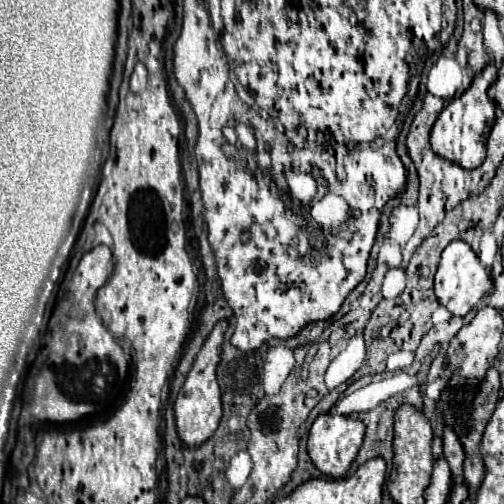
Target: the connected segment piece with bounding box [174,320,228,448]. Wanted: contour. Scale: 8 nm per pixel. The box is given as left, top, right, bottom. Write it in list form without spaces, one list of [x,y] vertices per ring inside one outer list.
[[[220,320],[214,330],[210,332],[208,340],[204,342],[202,350],[198,352],[192,370],[186,376],[186,382],[176,398],[174,404],[174,416],[176,416],[176,428],[178,428],[178,436],[182,438],[182,442],[190,448],[200,446],[202,442],[206,442],[214,430],[218,428],[218,422],[222,418],[222,402],[220,402],[220,386],[216,382],[216,368],[220,364],[220,356],[222,356],[222,340],[224,340],[224,332],[228,328],[226,320]]]

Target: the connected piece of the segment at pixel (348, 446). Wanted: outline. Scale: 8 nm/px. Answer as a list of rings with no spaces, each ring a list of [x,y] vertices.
[[[322,414],[314,420],[310,434],[308,434],[308,456],[314,462],[314,466],[330,476],[330,478],[342,478],[350,464],[354,462],[360,446],[362,446],[362,438],[364,438],[364,430],[366,426],[360,420],[354,420],[350,416],[342,416],[342,414]]]

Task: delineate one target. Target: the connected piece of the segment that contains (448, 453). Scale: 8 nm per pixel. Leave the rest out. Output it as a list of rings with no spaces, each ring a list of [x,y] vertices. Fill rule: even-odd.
[[[444,426],[444,436],[442,436],[442,442],[444,442],[444,454],[442,458],[448,462],[450,466],[450,472],[452,472],[452,482],[454,484],[462,484],[462,462],[464,462],[464,448],[458,440],[458,434],[452,432],[448,426]]]

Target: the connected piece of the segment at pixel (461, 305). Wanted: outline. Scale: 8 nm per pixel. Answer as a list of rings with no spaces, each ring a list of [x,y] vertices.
[[[454,240],[442,252],[442,260],[438,264],[438,272],[434,280],[434,290],[440,304],[446,306],[454,316],[466,316],[478,304],[480,298],[488,296],[494,290],[494,282],[490,270],[480,262],[480,258],[474,254],[470,244],[462,240]]]

